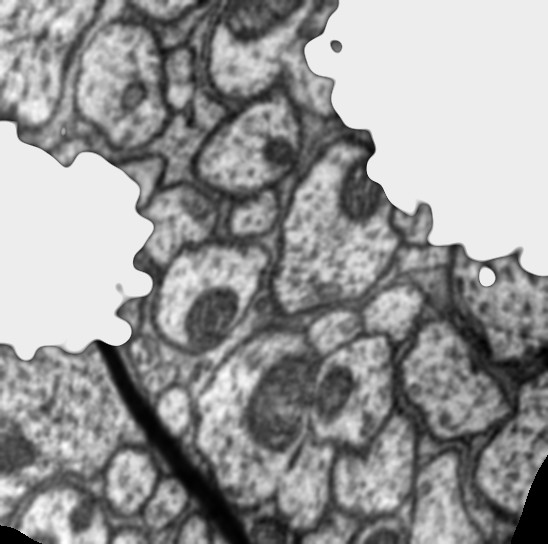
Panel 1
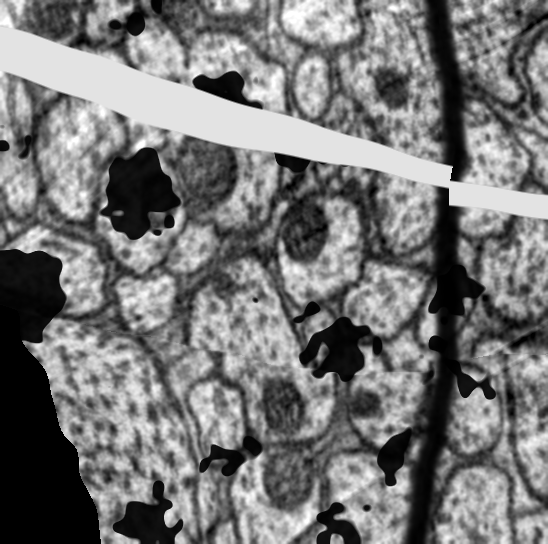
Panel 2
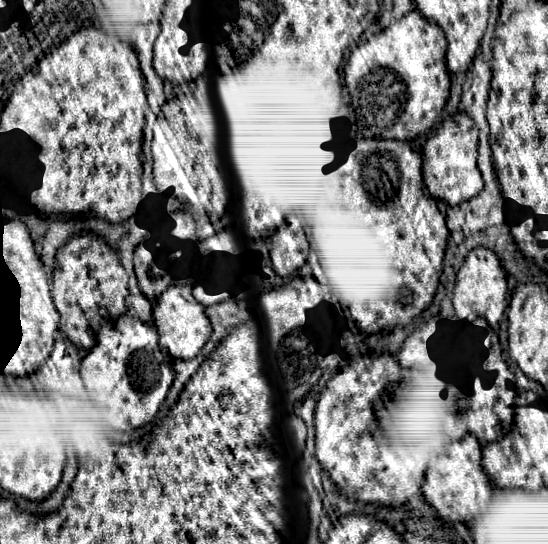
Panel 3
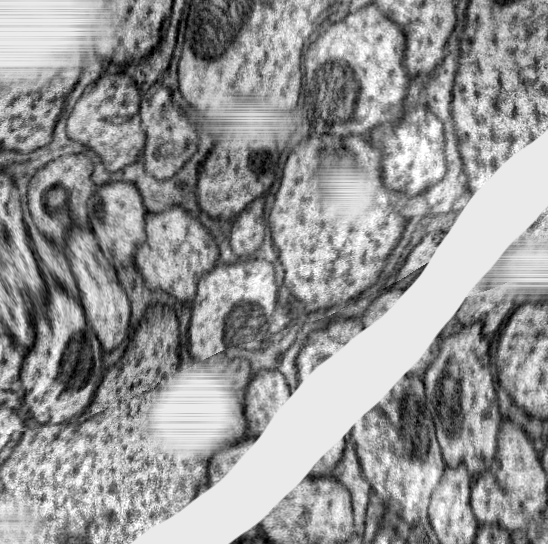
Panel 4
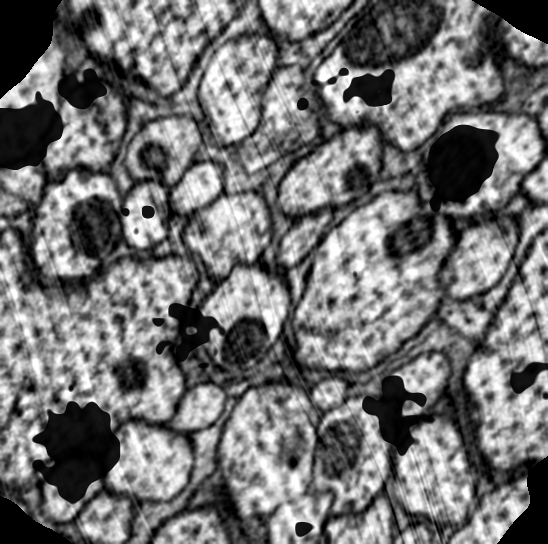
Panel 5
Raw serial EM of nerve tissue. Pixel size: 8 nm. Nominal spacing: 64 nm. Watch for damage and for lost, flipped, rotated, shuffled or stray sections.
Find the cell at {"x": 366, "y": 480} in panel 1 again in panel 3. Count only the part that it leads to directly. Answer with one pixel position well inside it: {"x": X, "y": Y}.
{"x": 527, "y": 459}

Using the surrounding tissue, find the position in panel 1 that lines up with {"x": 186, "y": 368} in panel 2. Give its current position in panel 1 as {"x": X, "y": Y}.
{"x": 428, "y": 257}

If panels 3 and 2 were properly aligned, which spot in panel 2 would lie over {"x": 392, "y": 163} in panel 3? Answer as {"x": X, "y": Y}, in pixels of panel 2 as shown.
{"x": 273, "y": 417}

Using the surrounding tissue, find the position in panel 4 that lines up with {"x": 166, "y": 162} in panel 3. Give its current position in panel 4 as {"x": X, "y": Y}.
{"x": 82, "y": 119}

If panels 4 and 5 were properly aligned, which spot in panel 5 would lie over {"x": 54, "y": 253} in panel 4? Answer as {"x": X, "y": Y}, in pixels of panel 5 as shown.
{"x": 125, "y": 175}

